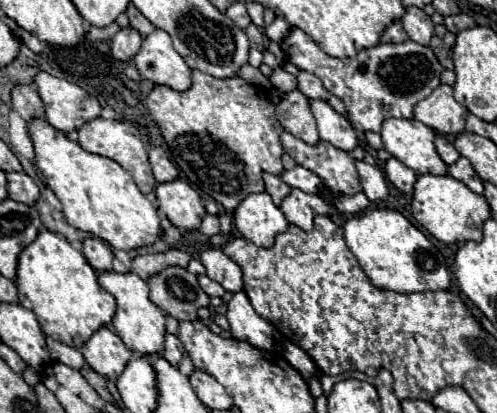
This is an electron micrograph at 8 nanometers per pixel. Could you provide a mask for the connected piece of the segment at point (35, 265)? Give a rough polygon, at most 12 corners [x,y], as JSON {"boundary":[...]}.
{"boundary":[[49,230],[23,248],[21,306],[43,334],[81,348],[115,298]]}

